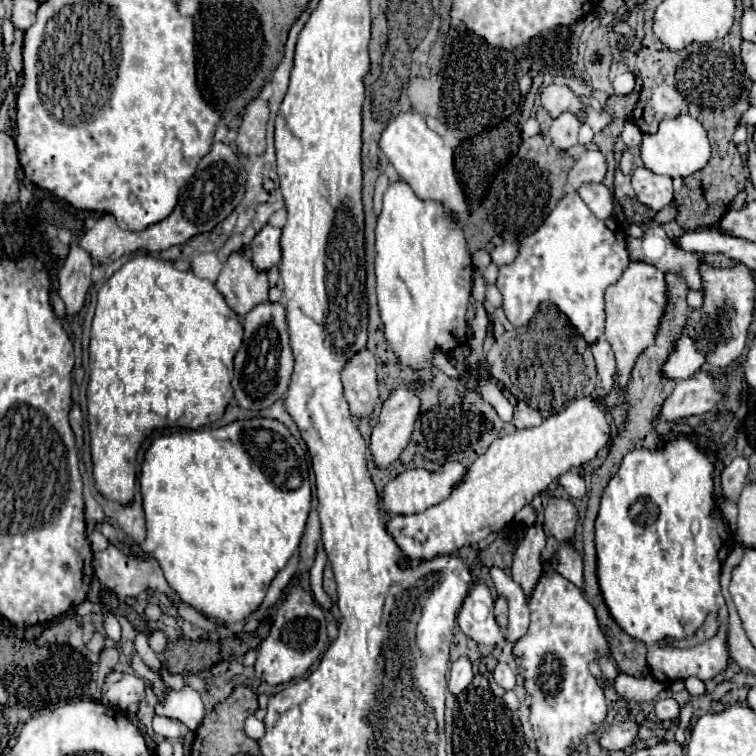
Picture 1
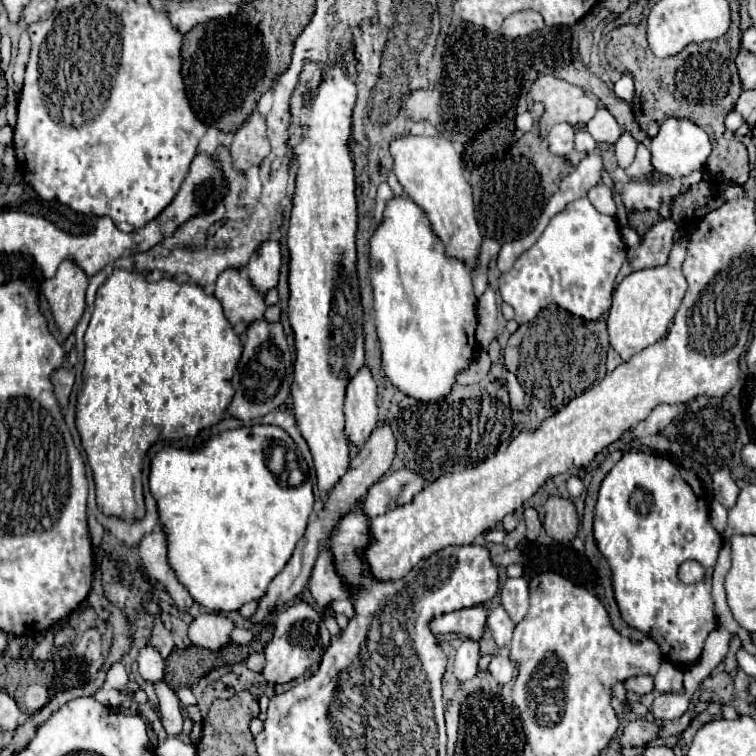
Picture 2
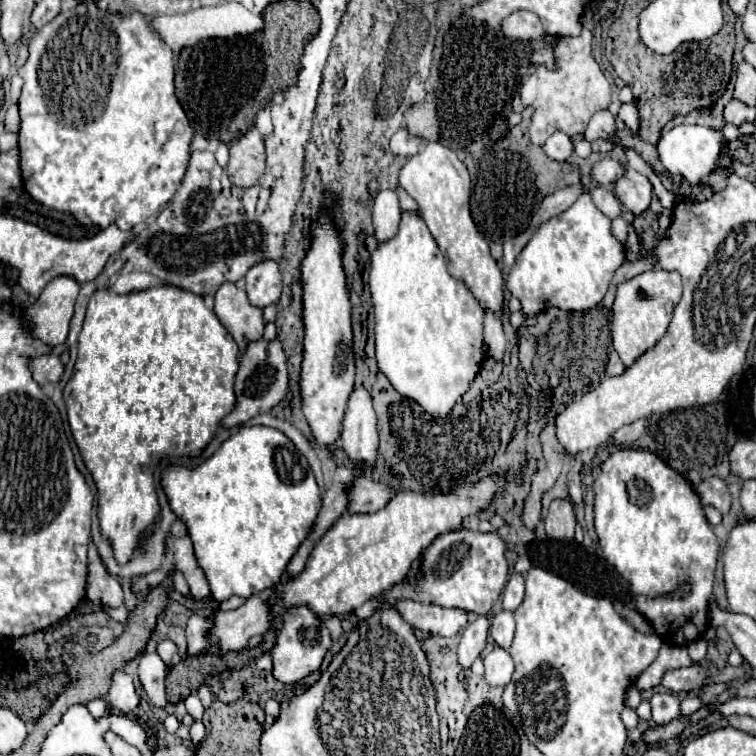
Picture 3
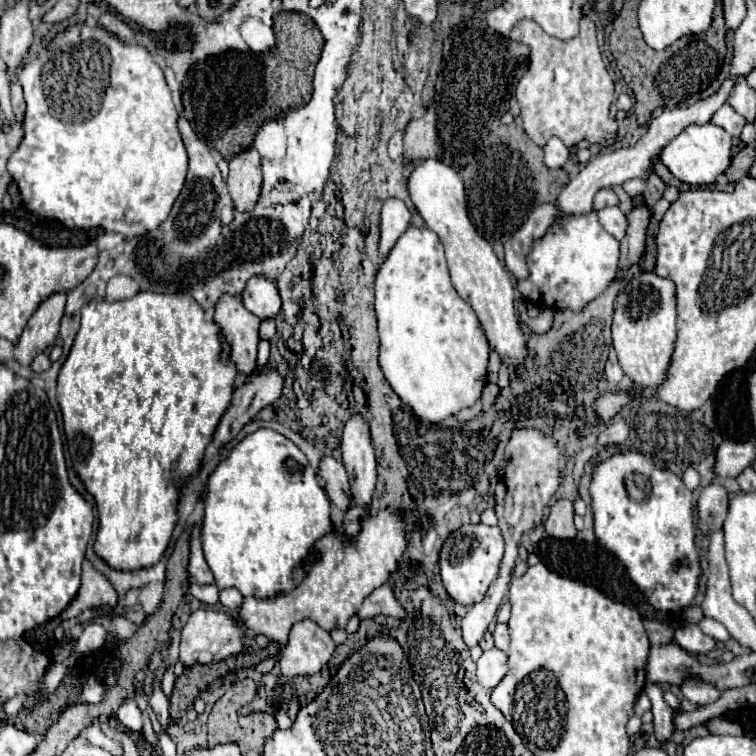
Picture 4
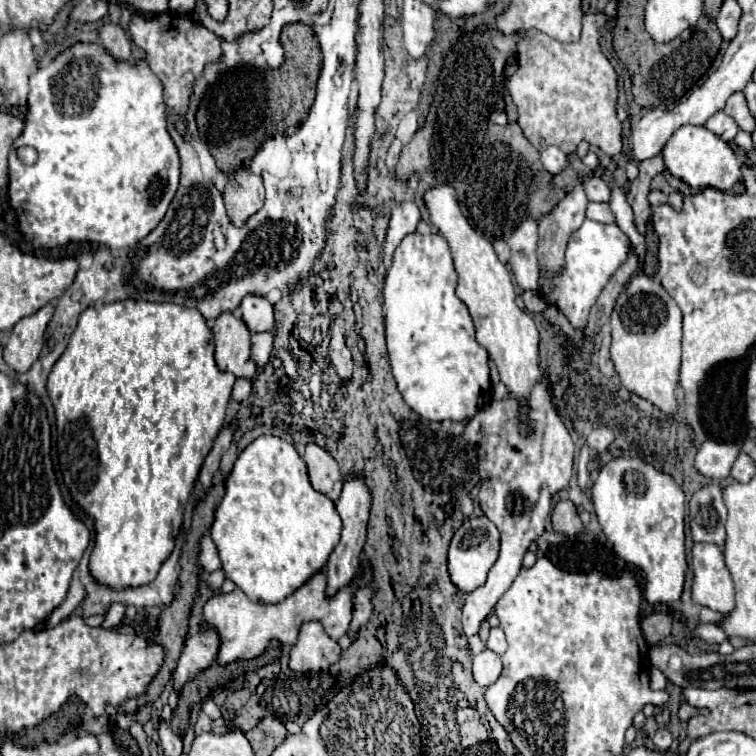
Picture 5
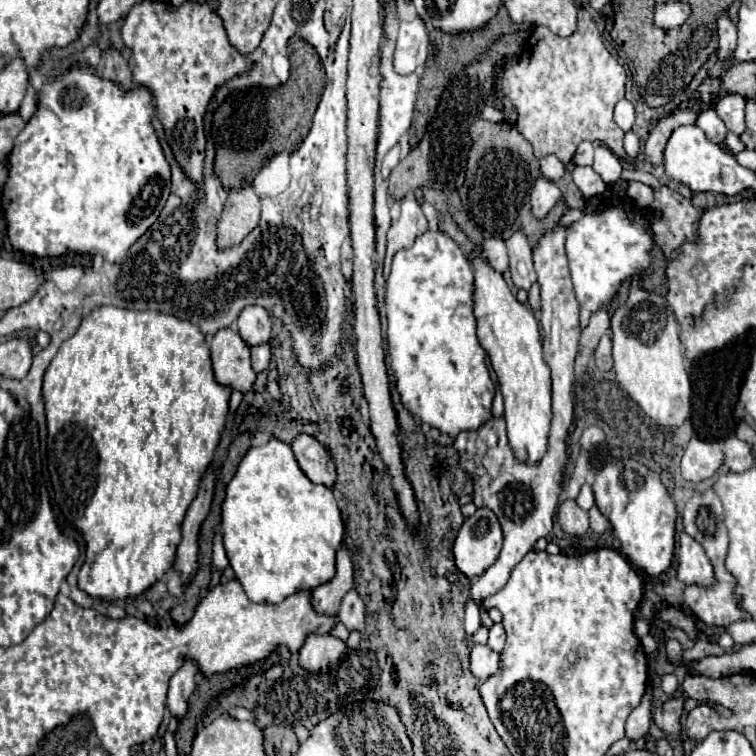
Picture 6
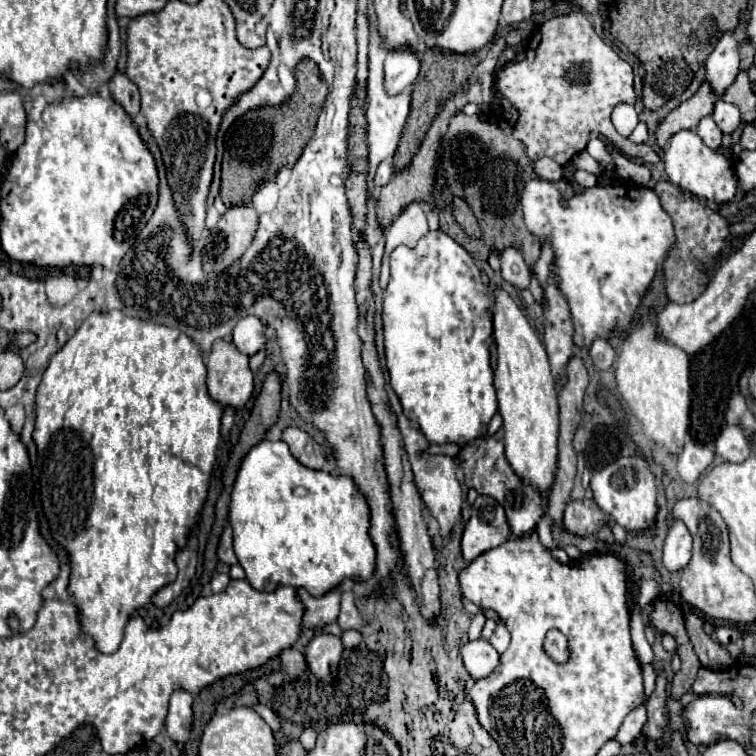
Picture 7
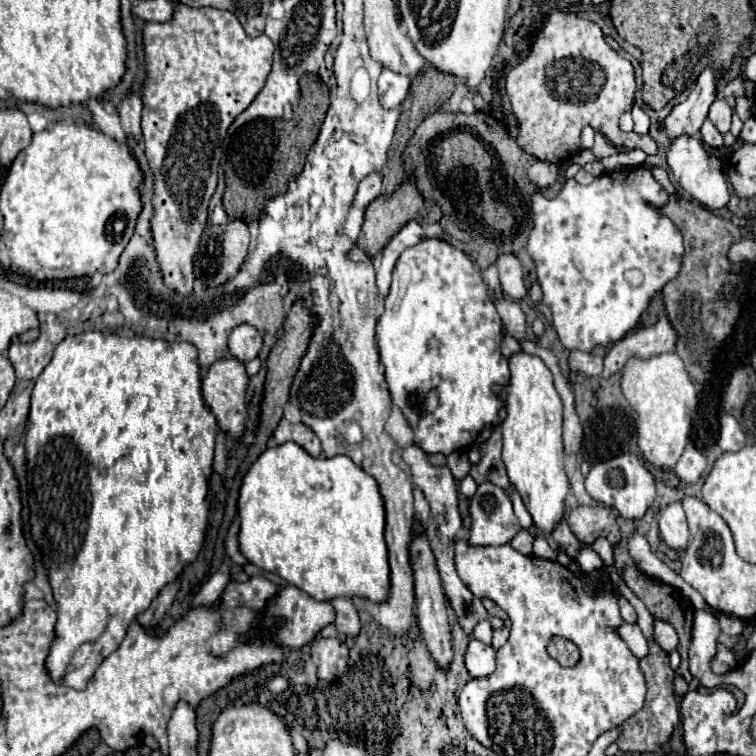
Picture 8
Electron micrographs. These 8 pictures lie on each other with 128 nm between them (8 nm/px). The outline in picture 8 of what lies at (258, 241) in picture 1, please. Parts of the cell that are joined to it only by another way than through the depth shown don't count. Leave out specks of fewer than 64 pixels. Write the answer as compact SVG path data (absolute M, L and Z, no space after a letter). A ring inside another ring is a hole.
M240 324L232 330L228 348L230 348L230 354L236 356L240 362L250 362L258 356L262 348L262 334L250 324Z

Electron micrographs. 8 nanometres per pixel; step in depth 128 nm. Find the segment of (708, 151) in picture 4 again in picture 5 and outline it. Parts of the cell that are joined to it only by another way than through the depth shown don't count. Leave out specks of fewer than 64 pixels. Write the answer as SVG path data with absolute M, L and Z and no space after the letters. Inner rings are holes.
M682 126L678 128L672 138L668 140L664 152L662 152L664 164L670 170L672 176L684 180L692 188L718 188L718 190L730 190L740 180L740 166L742 162L734 154L728 142L720 140L714 132L710 132L704 126Z

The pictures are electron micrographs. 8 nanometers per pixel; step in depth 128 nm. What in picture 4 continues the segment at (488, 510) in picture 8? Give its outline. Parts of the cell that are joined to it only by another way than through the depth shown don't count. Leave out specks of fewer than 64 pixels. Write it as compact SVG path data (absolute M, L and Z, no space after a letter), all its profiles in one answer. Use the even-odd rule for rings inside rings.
M468 524L452 532L440 550L440 576L444 590L452 596L454 602L462 606L472 606L484 600L484 592L492 586L500 574L500 564L504 558L504 538L498 526L486 524Z

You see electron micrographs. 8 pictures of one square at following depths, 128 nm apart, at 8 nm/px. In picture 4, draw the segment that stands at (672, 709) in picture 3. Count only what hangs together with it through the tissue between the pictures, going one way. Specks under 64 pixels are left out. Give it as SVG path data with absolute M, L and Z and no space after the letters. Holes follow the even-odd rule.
M646 684L646 694L652 702L652 714L654 714L654 730L658 740L668 740L674 732L672 720L674 720L674 712L672 708L666 704L662 690L656 684Z

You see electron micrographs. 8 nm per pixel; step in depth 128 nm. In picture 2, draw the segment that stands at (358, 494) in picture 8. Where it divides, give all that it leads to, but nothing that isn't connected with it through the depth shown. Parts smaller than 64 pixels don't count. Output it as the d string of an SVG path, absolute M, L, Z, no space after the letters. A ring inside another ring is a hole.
M256 424L256 426L250 426L250 428L242 426L242 428L236 428L236 430L220 432L218 436L212 436L208 442L204 442L198 450L196 448L190 450L190 448L164 446L150 462L148 484L150 484L150 494L156 498L158 516L160 516L164 534L166 534L168 564L176 572L176 578L180 580L180 584L190 592L194 602L198 602L200 606L204 606L210 612L238 612L250 600L258 600L260 596L264 596L268 584L274 580L276 574L282 572L282 568L290 560L298 540L304 536L304 530L306 530L306 524L308 524L308 518L310 518L312 506L314 506L312 482L308 480L308 464L300 456L300 450L296 448L294 440L282 428L264 426L264 424Z

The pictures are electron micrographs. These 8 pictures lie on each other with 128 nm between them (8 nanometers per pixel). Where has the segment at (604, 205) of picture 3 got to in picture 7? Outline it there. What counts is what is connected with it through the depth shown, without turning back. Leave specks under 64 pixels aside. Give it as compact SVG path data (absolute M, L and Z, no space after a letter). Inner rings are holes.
M576 170L574 180L576 180L576 184L580 188L594 188L598 184L598 178L594 174L590 174L590 172L584 172L584 170Z

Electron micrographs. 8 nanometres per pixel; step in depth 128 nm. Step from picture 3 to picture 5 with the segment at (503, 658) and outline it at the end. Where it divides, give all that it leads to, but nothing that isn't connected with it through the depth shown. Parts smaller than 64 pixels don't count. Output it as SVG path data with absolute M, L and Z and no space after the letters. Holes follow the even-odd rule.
M484 650L478 656L474 656L474 680L480 686L490 686L498 680L502 672L502 662L500 656L494 654L492 650Z

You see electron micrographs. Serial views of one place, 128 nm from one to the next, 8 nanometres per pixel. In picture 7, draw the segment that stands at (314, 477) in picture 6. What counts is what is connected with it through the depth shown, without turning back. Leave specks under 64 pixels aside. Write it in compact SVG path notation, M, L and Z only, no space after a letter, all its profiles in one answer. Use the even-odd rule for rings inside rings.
M286 428L282 432L282 440L290 446L292 456L312 470L324 470L326 464L326 452L324 448L304 430L300 428Z

